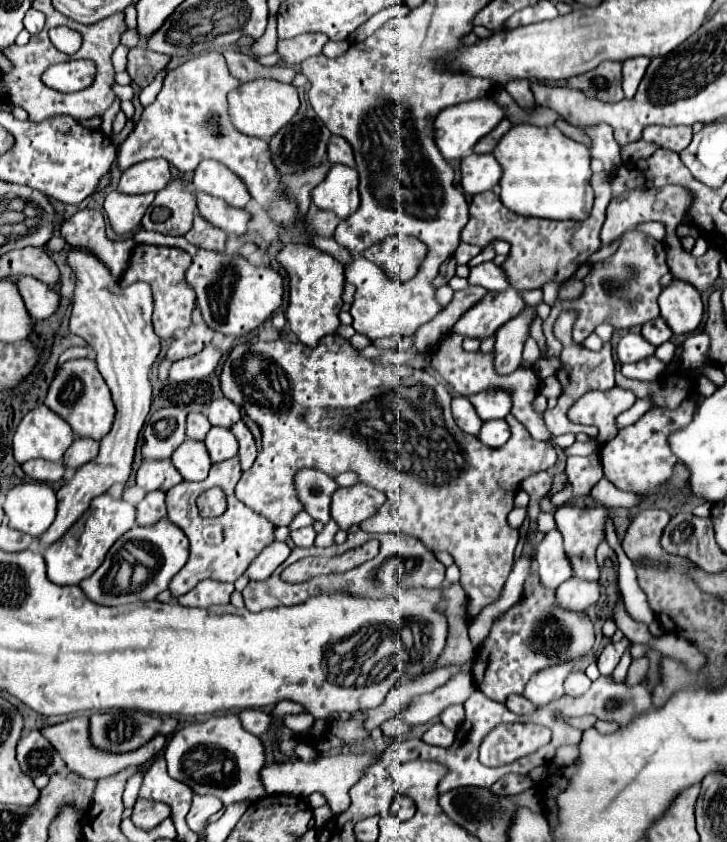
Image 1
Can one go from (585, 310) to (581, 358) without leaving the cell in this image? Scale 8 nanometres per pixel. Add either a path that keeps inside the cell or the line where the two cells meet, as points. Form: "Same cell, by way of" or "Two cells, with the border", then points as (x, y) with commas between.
Two cells, with the border (557, 321), (563, 311), (576, 311), (576, 321), (574, 321), (574, 326), (572, 327), (572, 335), (573, 340), (577, 344), (582, 344)

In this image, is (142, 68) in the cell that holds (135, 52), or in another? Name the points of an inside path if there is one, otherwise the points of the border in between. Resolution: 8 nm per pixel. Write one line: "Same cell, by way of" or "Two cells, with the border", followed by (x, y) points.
Same cell, by way of (139, 60)

